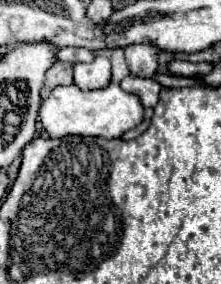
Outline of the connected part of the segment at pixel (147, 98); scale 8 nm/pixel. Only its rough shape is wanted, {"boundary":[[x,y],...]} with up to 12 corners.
{"boundary":[[127,76],[121,88],[135,92],[143,106],[159,102],[161,86],[153,78]]}

